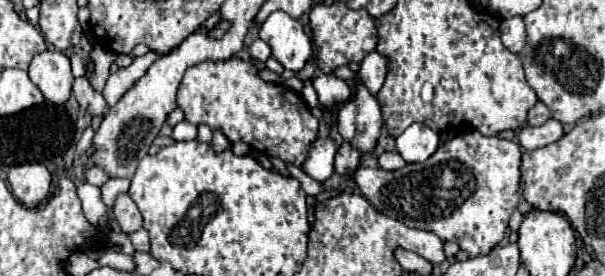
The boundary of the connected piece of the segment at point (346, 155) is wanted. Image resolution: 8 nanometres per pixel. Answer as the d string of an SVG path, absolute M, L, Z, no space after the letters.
M342 144L336 152L336 160L334 160L334 170L340 176L352 176L354 170L360 164L360 152L354 150L350 144Z

